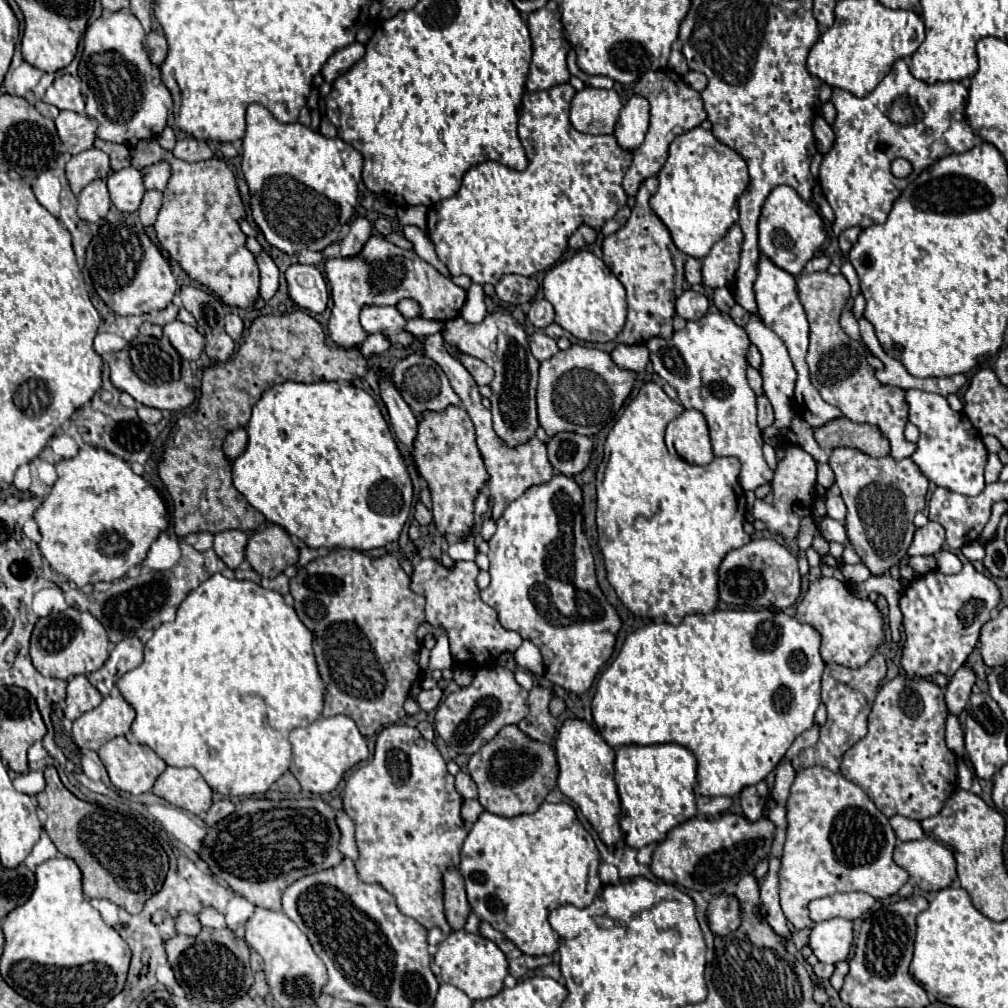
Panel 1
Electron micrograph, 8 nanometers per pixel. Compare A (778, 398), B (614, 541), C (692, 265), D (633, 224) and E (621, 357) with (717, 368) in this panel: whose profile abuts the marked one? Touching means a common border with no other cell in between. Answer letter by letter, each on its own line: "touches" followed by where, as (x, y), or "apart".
A: touches (747, 335)
B: touches (739, 470)
C: apart
D: touches (659, 336)
E: touches (649, 353)

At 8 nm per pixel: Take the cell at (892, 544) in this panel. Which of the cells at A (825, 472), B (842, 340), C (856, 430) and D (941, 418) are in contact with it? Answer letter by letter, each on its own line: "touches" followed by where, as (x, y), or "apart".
A: touches (833, 473)
B: touches (897, 458)
C: touches (860, 450)
D: touches (921, 471)

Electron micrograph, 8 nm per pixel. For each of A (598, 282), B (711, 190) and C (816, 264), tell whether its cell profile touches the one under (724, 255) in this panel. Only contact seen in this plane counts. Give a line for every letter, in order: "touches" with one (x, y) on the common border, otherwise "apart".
A: apart
B: touches (719, 238)
C: apart

